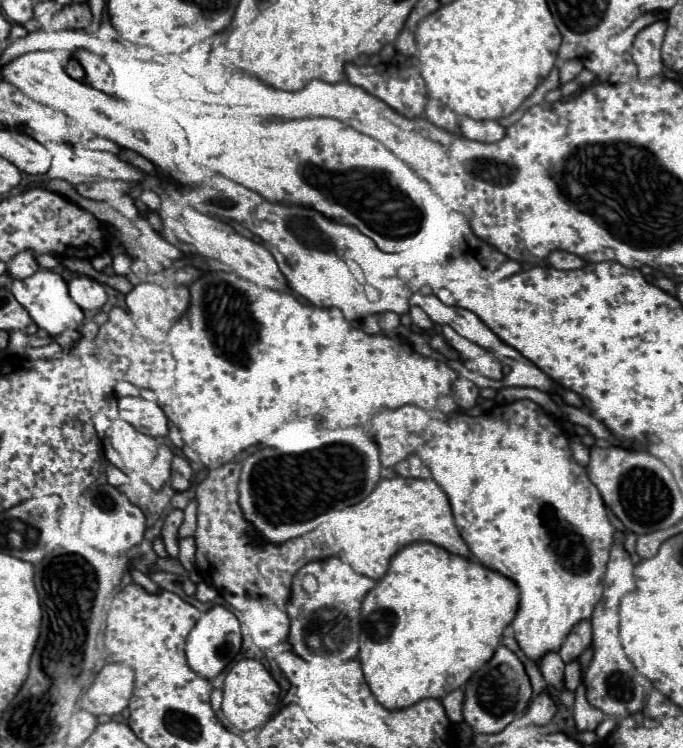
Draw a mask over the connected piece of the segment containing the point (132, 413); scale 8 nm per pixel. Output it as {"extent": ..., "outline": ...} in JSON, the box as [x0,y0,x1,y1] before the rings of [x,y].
{"extent":[118,396,168,436],"outline":[[[126,396],[118,400],[120,418],[148,436],[168,436],[168,418],[162,408],[140,396]]]}

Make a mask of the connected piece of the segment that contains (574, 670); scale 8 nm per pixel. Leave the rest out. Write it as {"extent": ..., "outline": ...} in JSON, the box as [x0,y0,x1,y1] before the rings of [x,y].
{"extent":[566,662,580,690],"outline":[[[570,662],[566,664],[566,688],[568,690],[576,690],[580,684],[580,664],[578,662]]]}

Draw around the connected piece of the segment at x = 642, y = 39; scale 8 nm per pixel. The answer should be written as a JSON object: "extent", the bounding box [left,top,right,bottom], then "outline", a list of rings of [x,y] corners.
{"extent":[630,20,666,78],"outline":[[[660,20],[660,22],[646,26],[644,30],[640,30],[636,34],[634,44],[630,48],[630,54],[632,54],[632,60],[638,66],[640,78],[650,78],[650,76],[664,72],[664,64],[662,64],[662,58],[660,58],[664,32],[666,32],[666,24]]]}

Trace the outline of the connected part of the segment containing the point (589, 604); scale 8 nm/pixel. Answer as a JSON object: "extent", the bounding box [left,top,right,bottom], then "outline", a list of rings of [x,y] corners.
{"extent":[416,400,614,664],"outline":[[[516,400],[510,404],[498,404],[494,406],[492,412],[480,414],[480,416],[468,416],[466,412],[452,412],[446,416],[446,420],[432,420],[428,424],[428,430],[432,432],[432,438],[422,444],[416,452],[416,456],[420,456],[420,460],[428,466],[428,470],[432,472],[432,480],[436,480],[436,484],[446,492],[450,506],[452,506],[452,514],[458,526],[460,536],[464,538],[464,542],[468,544],[472,556],[482,562],[484,566],[498,570],[500,574],[512,578],[518,588],[520,588],[520,608],[518,614],[512,622],[512,630],[514,630],[514,638],[518,642],[518,646],[522,648],[522,652],[534,662],[538,664],[540,658],[548,652],[558,652],[564,638],[568,636],[568,632],[582,620],[590,620],[594,606],[598,604],[598,600],[602,598],[602,578],[606,572],[606,564],[608,564],[608,554],[610,554],[610,546],[612,546],[612,536],[614,536],[614,526],[608,518],[606,506],[602,502],[602,496],[598,494],[598,488],[590,482],[588,478],[588,470],[584,466],[580,466],[568,446],[568,438],[560,426],[560,422],[550,416],[548,412],[544,412],[536,402],[532,400]]]}

